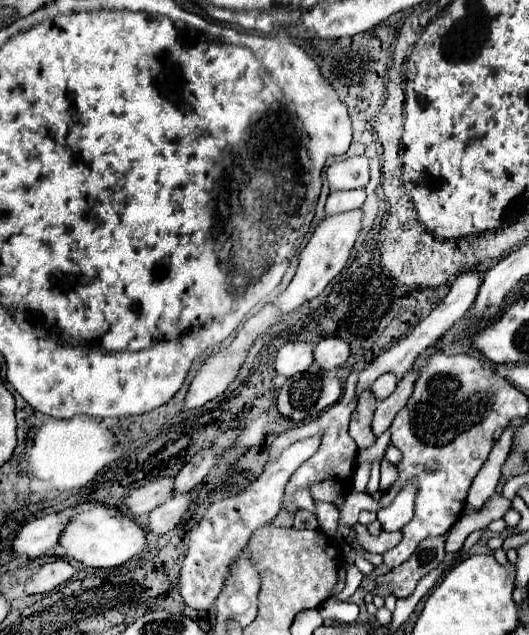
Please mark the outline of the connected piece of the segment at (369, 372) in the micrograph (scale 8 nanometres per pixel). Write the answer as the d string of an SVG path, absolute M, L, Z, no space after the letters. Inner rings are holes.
M463 272L463 274L459 274L457 280L453 282L449 294L445 296L445 300L443 300L427 318L423 318L423 320L413 328L411 334L407 334L405 338L401 338L399 342L395 342L389 350L385 350L383 354L377 356L377 362L371 362L365 370L361 370L359 384L357 384L357 394L363 392L363 390L367 390L367 388L373 384L375 376L379 378L379 376L385 374L385 372L395 372L397 376L403 376L407 370L411 370L413 364L415 364L415 360L417 360L429 346L433 346L439 338L443 338L443 334L445 334L455 322L459 322L459 320L465 316L465 312L467 312L467 310L471 308L471 304L475 302L475 296L477 296L477 292L479 292L481 280L483 280L483 274L479 274L479 272ZM375 364L377 364L377 370L375 370Z

